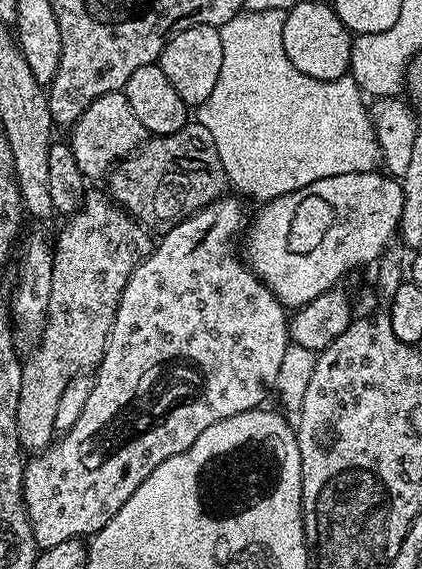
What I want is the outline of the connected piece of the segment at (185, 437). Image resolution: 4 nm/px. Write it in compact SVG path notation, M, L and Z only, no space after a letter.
M224 194L211 204L206 204L200 212L186 216L179 224L166 229L163 236L158 237L157 243L152 247L151 254L139 263L133 270L125 290L121 294L121 304L115 315L111 337L107 348L103 352L103 361L97 365L94 373L95 385L93 394L89 394L89 402L85 402L85 410L81 410L81 418L73 422L73 426L62 433L54 442L47 445L42 452L32 455L23 466L23 505L33 530L33 538L40 549L61 546L61 542L90 538L103 529L129 502L129 494L161 466L169 458L189 450L193 442L204 430L209 430L213 422L221 422L221 418L233 418L233 414L241 414L245 410L253 410L264 403L263 400L274 389L277 382L277 370L289 343L289 312L274 293L241 259L240 253L235 253L235 235L242 233L245 228L243 220L244 201L235 194Z

